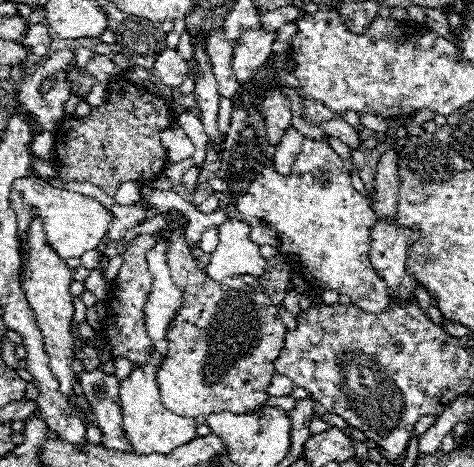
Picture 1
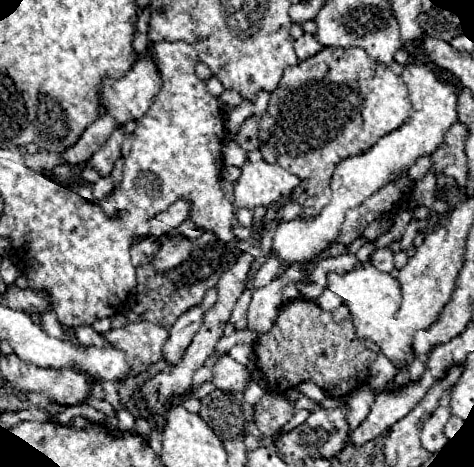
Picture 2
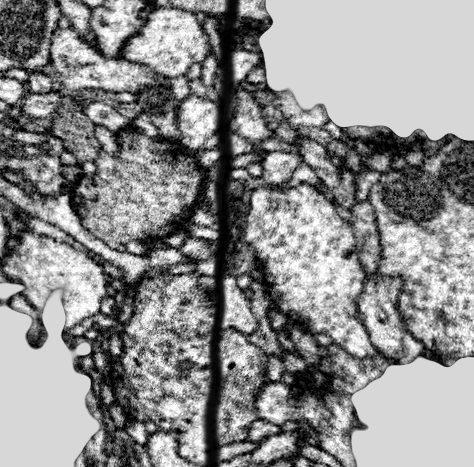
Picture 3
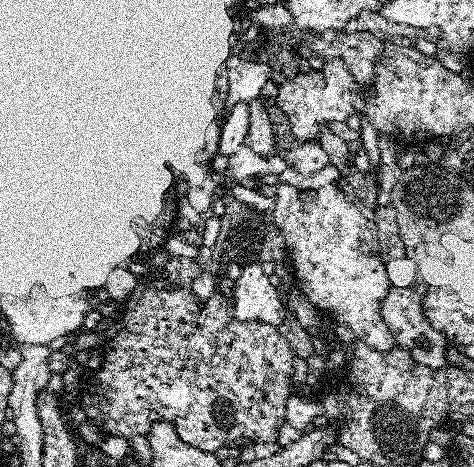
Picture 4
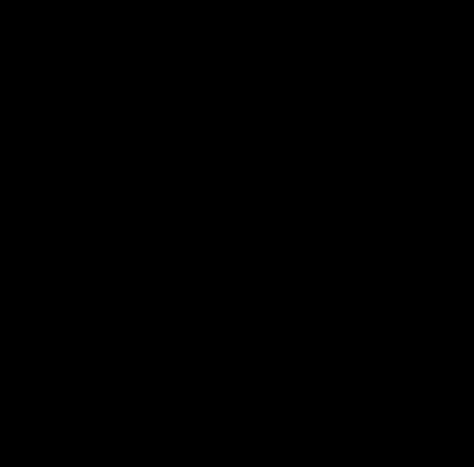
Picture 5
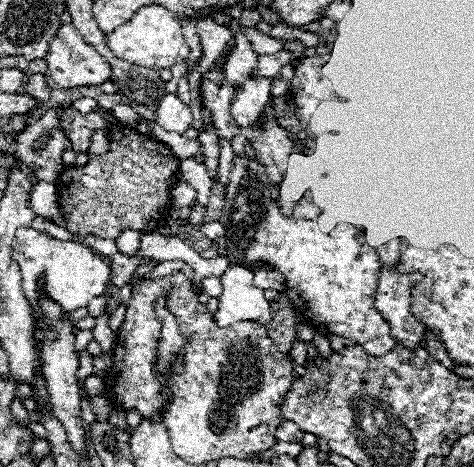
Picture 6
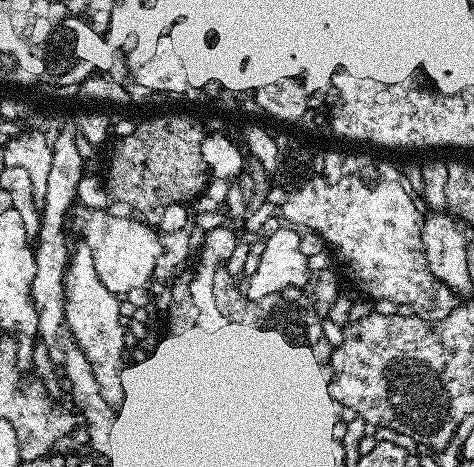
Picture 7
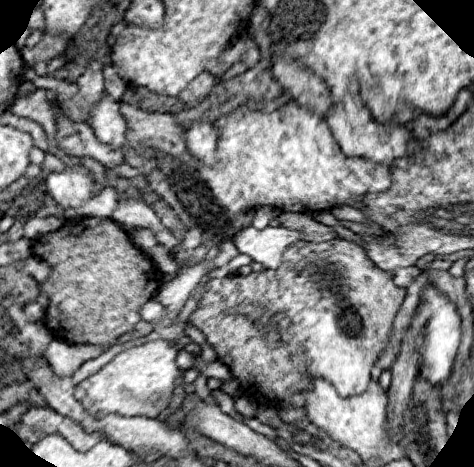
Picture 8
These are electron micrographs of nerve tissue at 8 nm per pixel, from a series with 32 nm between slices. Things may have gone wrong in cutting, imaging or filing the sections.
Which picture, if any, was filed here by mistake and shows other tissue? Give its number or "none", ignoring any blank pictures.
none

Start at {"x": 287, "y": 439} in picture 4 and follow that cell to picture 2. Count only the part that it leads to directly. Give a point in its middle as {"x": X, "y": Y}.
{"x": 305, "y": 46}

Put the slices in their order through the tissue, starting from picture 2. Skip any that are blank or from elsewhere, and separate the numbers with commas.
2, 7, 1, 6, 8, 3, 4

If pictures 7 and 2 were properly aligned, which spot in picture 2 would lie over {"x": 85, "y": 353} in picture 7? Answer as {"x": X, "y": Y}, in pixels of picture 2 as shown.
{"x": 462, "y": 249}

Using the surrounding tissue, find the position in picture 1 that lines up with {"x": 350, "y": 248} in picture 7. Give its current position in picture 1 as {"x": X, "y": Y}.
{"x": 299, "y": 240}

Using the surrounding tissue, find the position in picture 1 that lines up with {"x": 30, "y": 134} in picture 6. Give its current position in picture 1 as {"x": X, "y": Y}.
{"x": 29, "y": 84}

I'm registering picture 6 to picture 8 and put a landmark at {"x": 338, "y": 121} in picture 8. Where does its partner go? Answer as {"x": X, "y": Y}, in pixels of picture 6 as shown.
{"x": 388, "y": 284}

